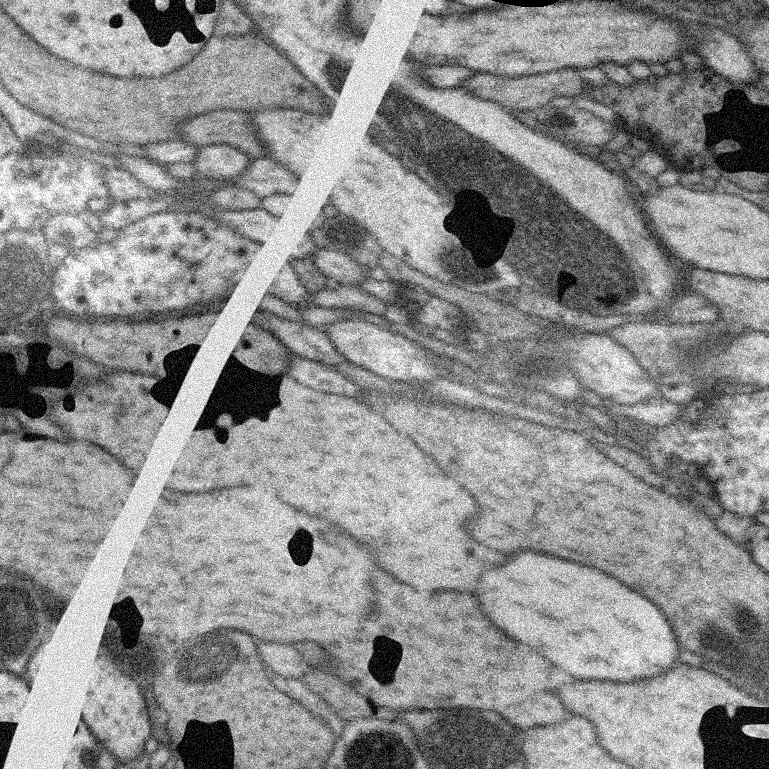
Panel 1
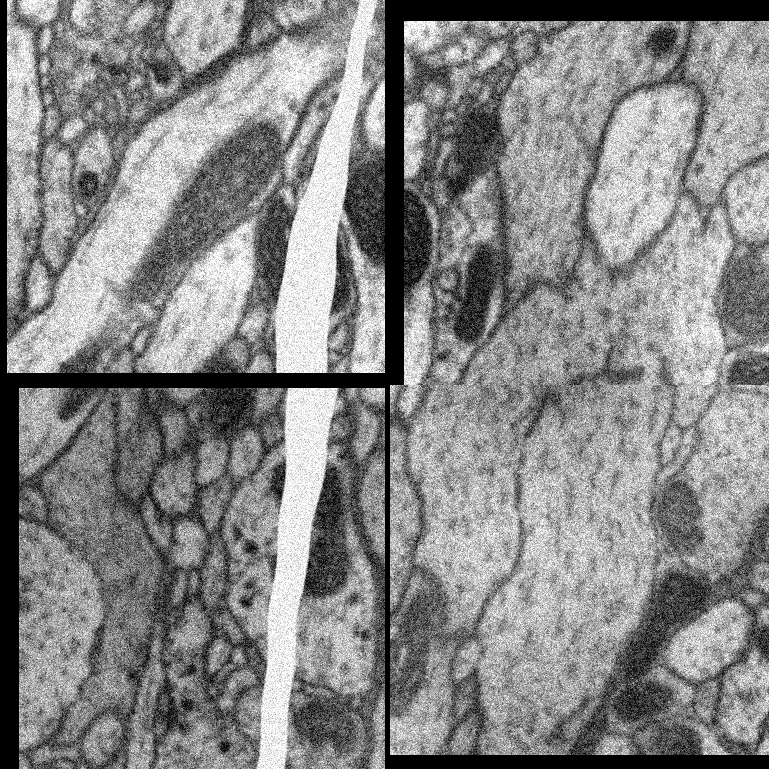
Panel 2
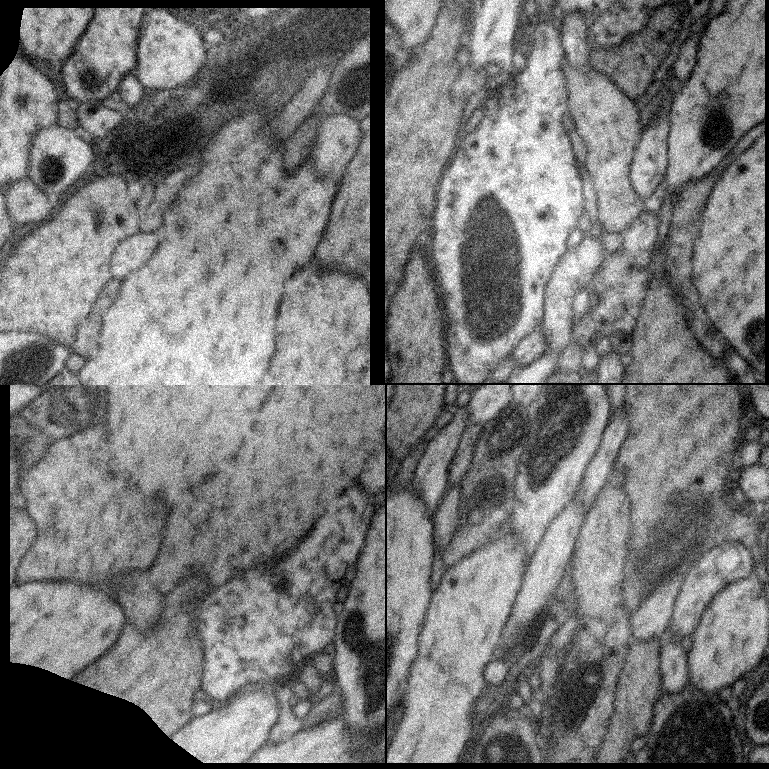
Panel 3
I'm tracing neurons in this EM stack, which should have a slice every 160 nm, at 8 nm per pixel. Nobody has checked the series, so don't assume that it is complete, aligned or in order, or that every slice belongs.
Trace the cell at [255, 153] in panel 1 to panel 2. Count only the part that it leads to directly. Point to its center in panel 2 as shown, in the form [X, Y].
[141, 443]

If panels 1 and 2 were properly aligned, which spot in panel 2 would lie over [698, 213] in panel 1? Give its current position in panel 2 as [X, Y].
[180, 64]

